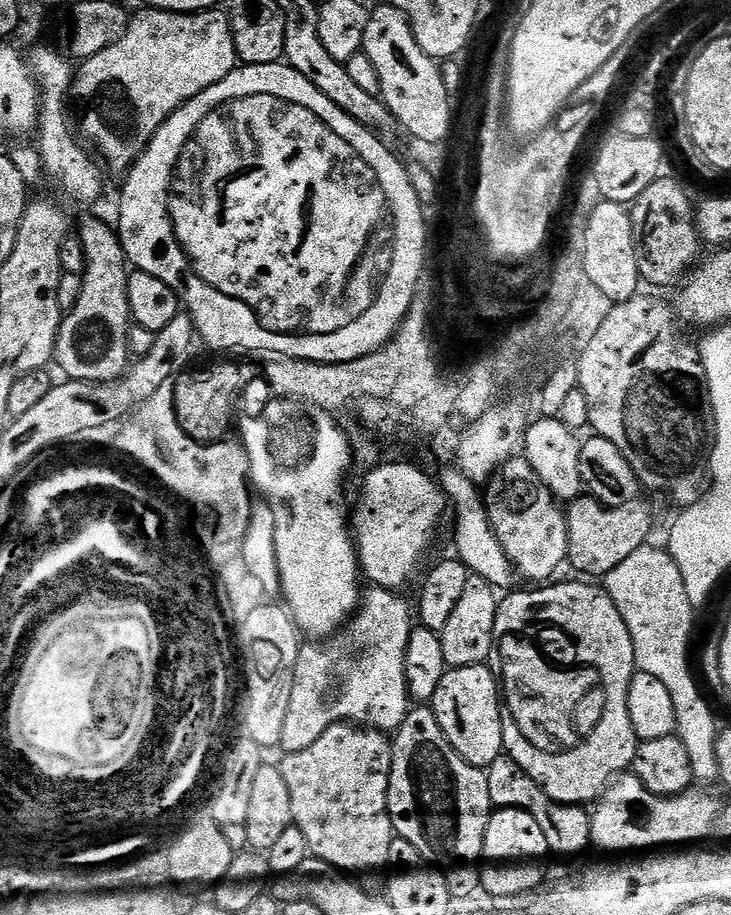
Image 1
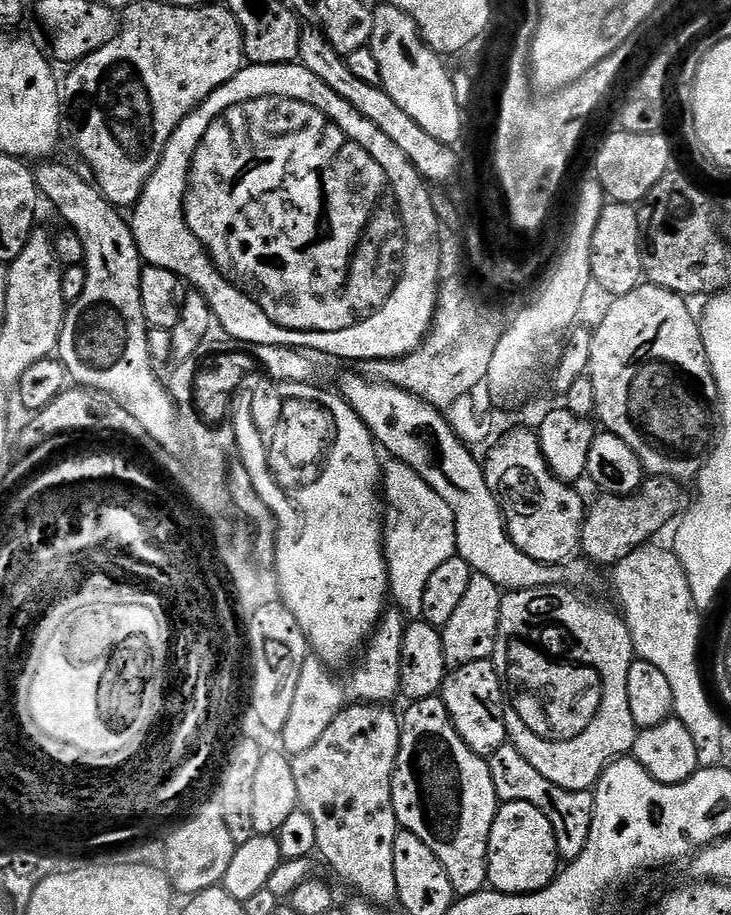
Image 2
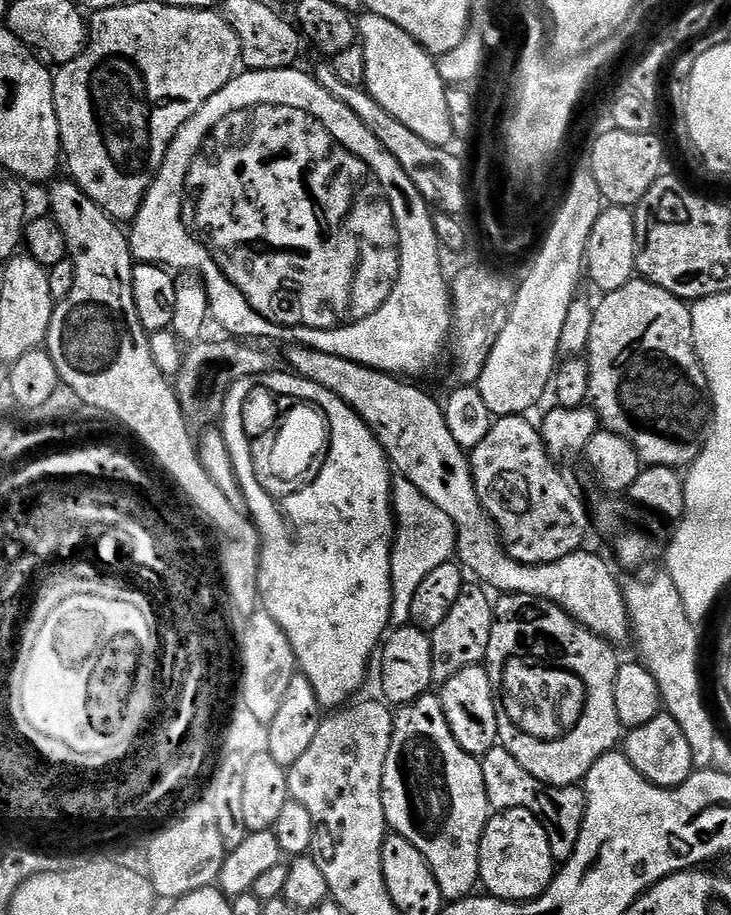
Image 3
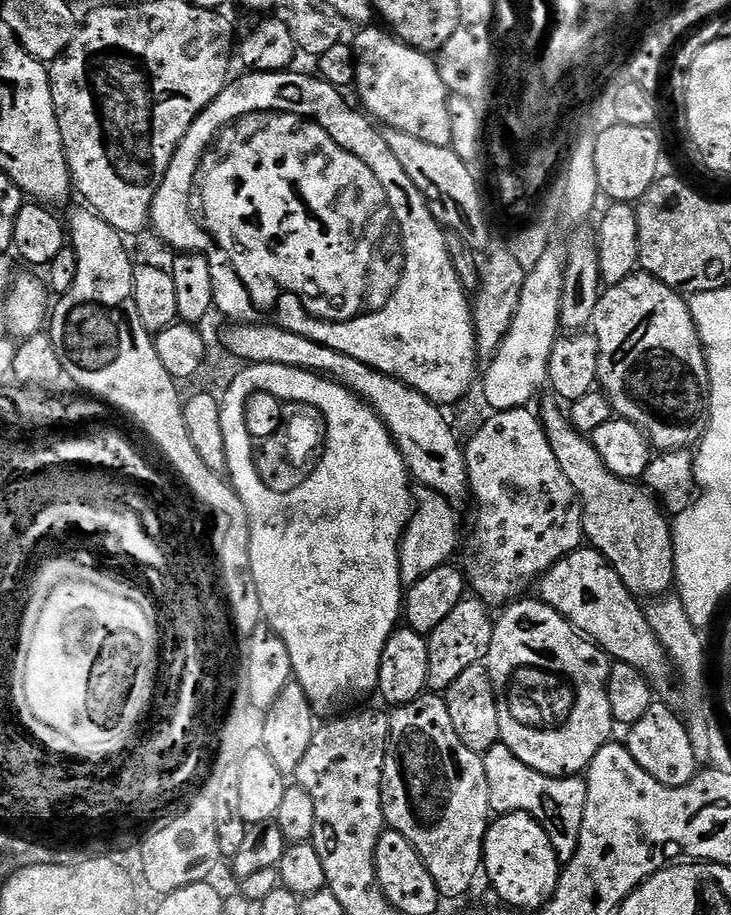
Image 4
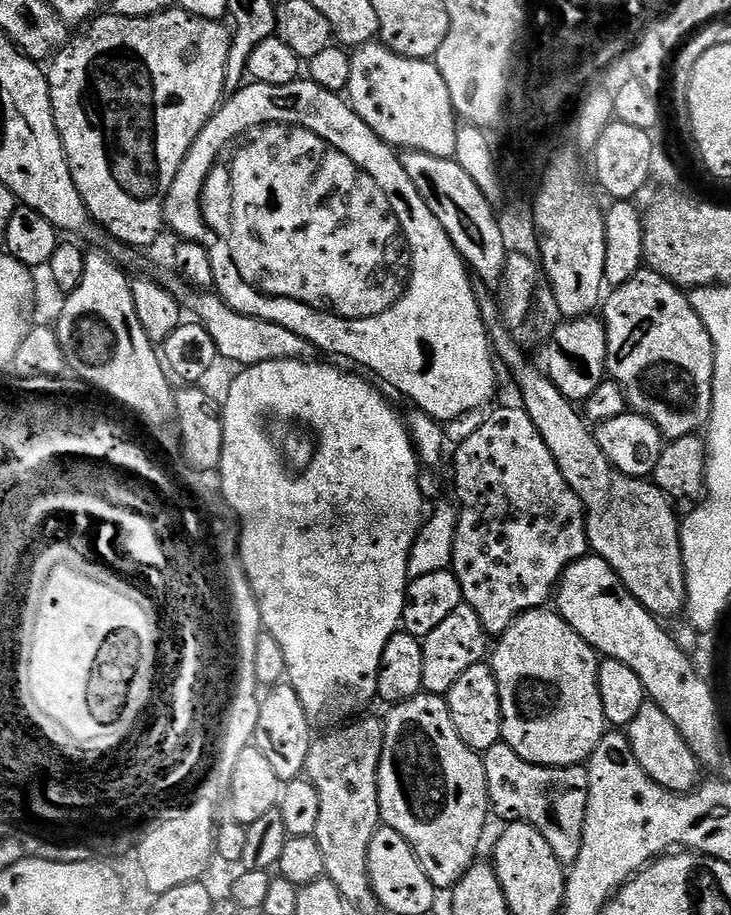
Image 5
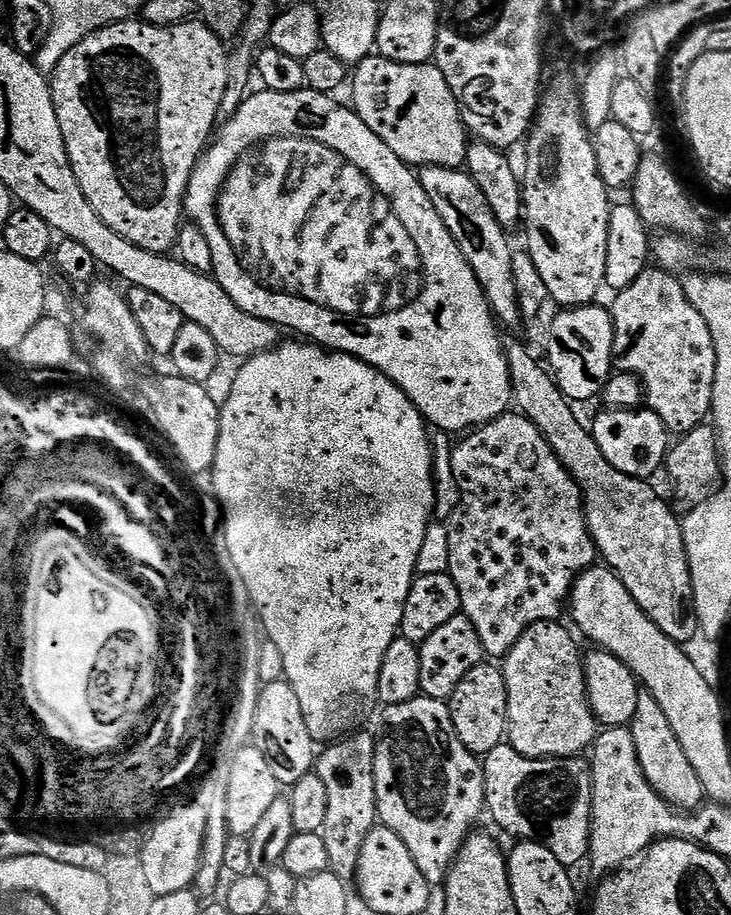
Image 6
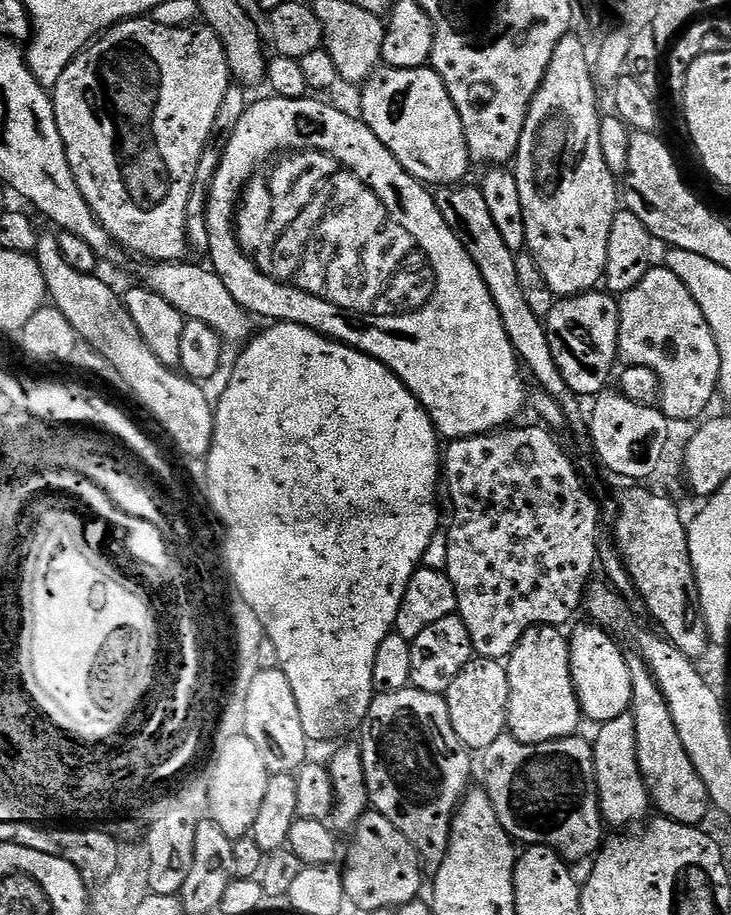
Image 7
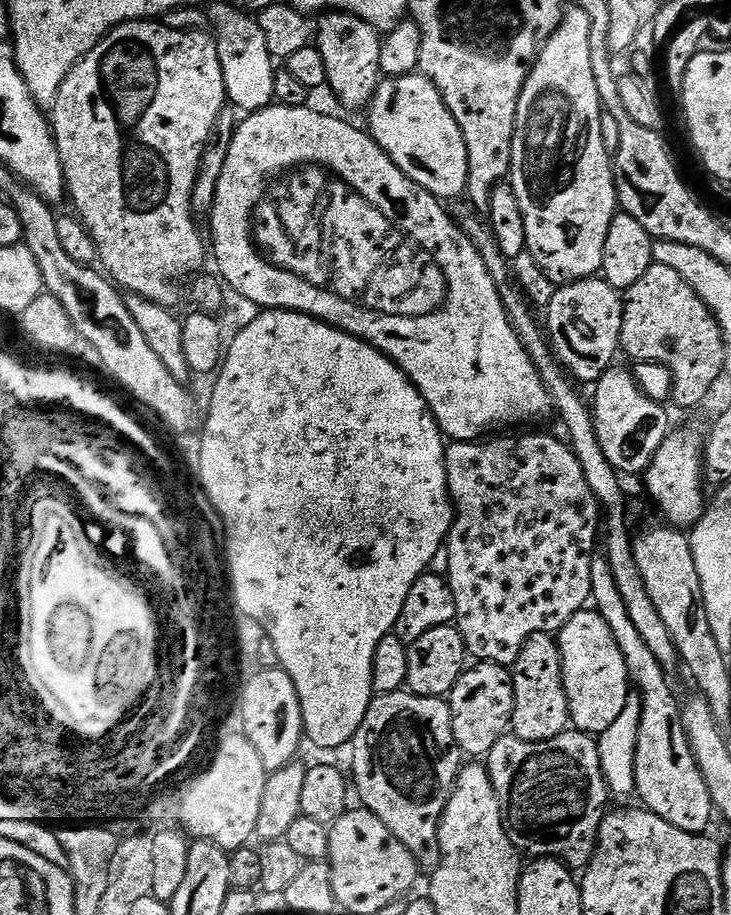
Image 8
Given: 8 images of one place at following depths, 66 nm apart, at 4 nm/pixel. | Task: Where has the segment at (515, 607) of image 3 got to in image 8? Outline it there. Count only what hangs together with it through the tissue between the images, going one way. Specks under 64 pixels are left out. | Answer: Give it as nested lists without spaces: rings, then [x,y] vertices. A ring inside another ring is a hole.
[[[539,632],[520,648],[511,669],[514,682],[514,714],[511,731],[523,740],[542,742],[558,735],[569,727],[568,699],[560,665],[560,646],[555,635]]]

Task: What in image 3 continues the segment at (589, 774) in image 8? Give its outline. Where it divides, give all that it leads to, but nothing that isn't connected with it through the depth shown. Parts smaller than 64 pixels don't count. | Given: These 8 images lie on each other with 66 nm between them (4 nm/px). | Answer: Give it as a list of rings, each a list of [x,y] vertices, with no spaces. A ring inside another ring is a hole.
[[[499,746],[492,748],[480,760],[482,778],[486,782],[486,798],[488,807],[493,813],[505,812],[511,808],[525,808],[544,823],[546,834],[550,838],[550,854],[562,866],[574,854],[578,846],[578,834],[584,821],[583,787],[555,788],[553,784],[534,778],[510,754]]]

